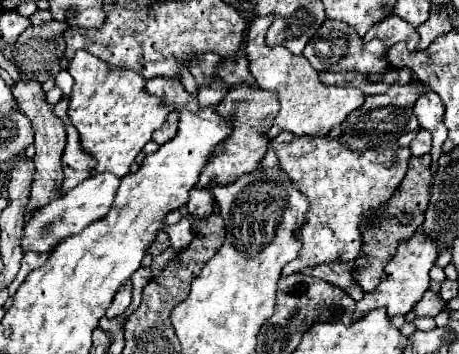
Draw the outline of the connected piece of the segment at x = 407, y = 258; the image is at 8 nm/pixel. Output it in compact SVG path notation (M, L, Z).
M418 230L412 238L408 240L402 240L396 248L396 254L390 258L390 262L384 266L384 272L382 272L382 278L380 278L380 284L364 294L364 298L356 304L356 314L354 314L354 320L362 318L366 312L374 310L374 308L380 308L380 306L388 306L388 316L398 316L398 314L408 314L414 304L424 296L424 292L428 290L430 286L430 268L436 264L438 260L438 248L434 244L434 240L430 240L430 236L426 238L426 234L422 230Z

